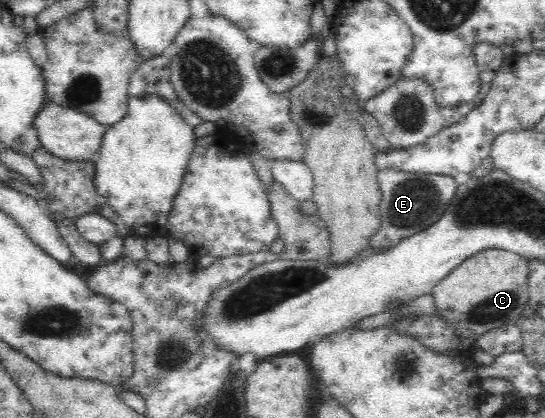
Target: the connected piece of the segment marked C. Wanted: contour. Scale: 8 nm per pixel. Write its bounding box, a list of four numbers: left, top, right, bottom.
[433,249,529,341]

